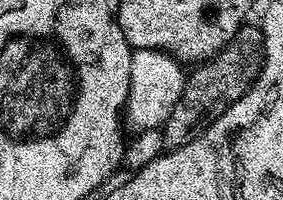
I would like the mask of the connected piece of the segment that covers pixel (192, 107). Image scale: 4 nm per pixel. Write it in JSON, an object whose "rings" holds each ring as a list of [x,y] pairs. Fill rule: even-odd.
{"rings":[[[244,23],[237,30],[235,38],[216,56],[190,69],[185,90],[161,129],[164,149],[185,146],[203,131],[208,122],[225,114],[225,110],[229,110],[233,102],[240,100],[251,89],[251,84],[259,77],[259,69],[263,66],[263,30],[258,23],[251,23]]]}

